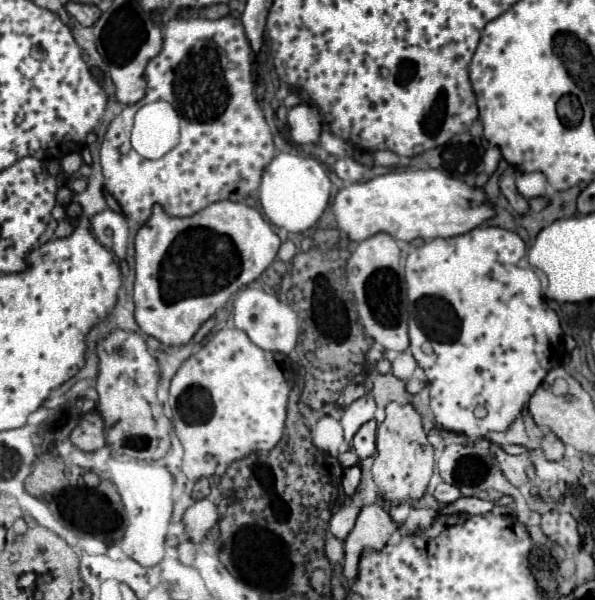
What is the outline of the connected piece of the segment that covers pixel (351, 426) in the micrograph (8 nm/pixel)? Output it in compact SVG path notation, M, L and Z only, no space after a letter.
M370 394L358 398L356 402L352 402L350 406L344 408L344 416L342 416L340 424L344 428L344 438L348 444L352 442L352 438L360 430L360 426L374 418L374 412L376 412L376 402Z

